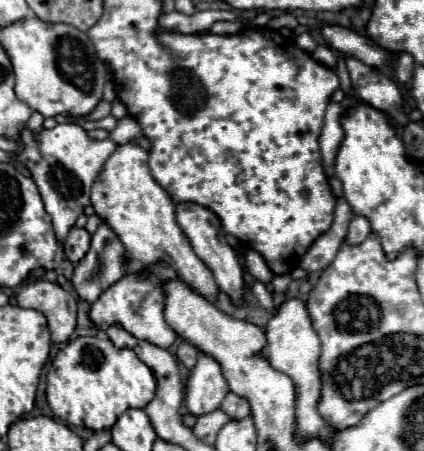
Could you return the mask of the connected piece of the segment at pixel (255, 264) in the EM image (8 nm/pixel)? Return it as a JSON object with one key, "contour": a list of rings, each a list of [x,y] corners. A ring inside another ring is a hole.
{"contour":[[[247,250],[247,252],[245,252],[245,266],[247,266],[249,274],[251,274],[255,280],[265,282],[265,284],[271,282],[273,274],[271,274],[271,270],[267,268],[267,264],[265,264],[265,260],[263,260],[263,256],[261,256],[259,252]]]}

